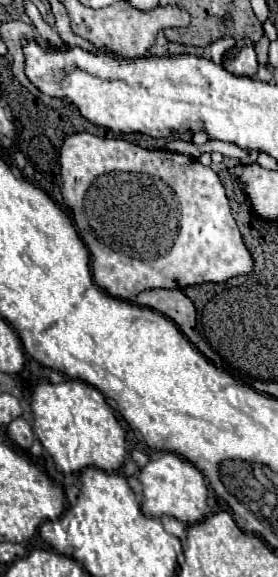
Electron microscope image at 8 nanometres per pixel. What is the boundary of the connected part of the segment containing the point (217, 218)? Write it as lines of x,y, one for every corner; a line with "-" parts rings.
81,132
63,142
61,178
61,194
73,210
79,236
91,252
93,278
113,298
133,300
133,296
153,288
183,290
203,282
225,282
253,270
253,256
231,216
219,176
191,156
169,150
151,152
123,138
105,140

